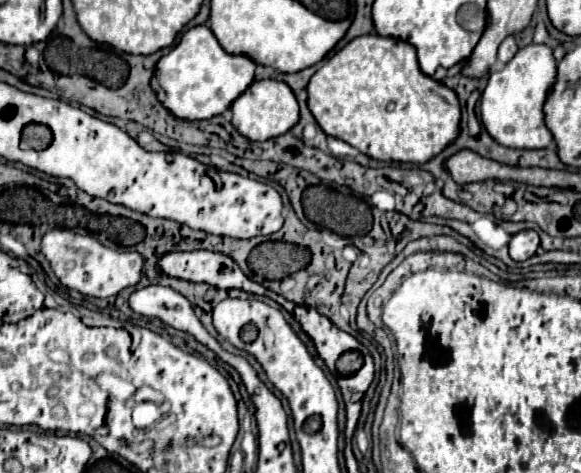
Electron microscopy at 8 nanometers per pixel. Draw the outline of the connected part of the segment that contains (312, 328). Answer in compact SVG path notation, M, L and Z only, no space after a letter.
M308 308L307 314L300 322L302 330L315 342L315 348L329 370L335 370L335 362L343 352L361 348L361 344L351 334L339 330L329 318L323 318L315 308Z

